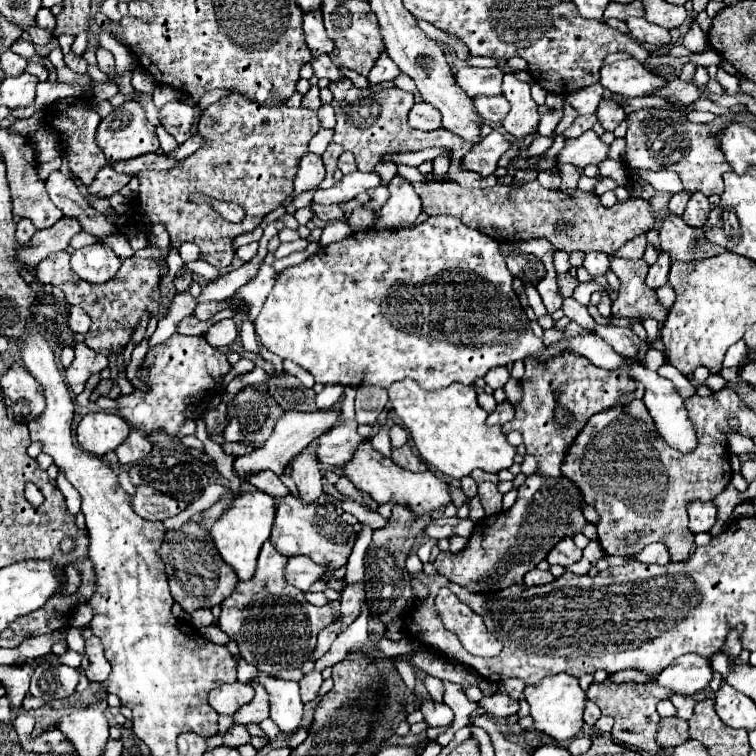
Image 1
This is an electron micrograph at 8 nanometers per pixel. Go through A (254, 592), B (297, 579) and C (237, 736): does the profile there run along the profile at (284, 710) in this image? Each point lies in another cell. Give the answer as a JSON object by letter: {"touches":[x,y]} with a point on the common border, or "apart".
{"A":{"touches":[266,672]},"B":"apart","C":"apart"}

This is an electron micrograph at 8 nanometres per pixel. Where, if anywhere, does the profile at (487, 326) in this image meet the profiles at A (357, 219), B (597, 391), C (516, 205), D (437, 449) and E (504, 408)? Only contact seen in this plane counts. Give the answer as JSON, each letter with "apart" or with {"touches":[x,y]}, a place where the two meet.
{"A":{"touches":[362,229]},"B":{"touches":[577,354]},"C":{"touches":[467,225]},"D":{"touches":[429,389]},"E":"apart"}

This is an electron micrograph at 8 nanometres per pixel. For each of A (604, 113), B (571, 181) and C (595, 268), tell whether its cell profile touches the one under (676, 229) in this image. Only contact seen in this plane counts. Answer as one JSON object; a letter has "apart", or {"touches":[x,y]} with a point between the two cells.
{"A":"apart","B":"apart","C":"apart"}

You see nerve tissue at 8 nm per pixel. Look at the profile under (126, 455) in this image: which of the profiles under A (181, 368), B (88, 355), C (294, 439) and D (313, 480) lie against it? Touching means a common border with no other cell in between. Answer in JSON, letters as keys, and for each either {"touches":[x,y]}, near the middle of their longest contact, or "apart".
{"A":{"touches":[140,431]},"B":"apart","C":"apart","D":"apart"}

